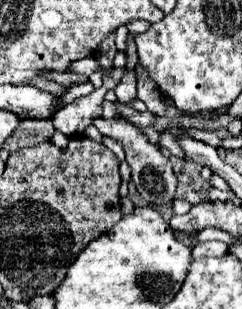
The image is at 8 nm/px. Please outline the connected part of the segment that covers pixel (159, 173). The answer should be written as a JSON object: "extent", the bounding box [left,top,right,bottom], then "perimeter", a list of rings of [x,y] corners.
{"extent":[93,117,176,204],"perimeter":[[[102,117],[93,120],[94,125],[104,136],[114,138],[122,144],[124,152],[126,152],[126,162],[130,166],[130,174],[132,174],[132,182],[136,186],[136,190],[140,192],[140,196],[150,202],[150,204],[168,204],[174,200],[174,190],[176,190],[176,176],[172,172],[170,162],[162,156],[160,148],[150,144],[148,136],[142,134],[134,124],[126,122],[124,118],[116,118],[112,122]]]}

